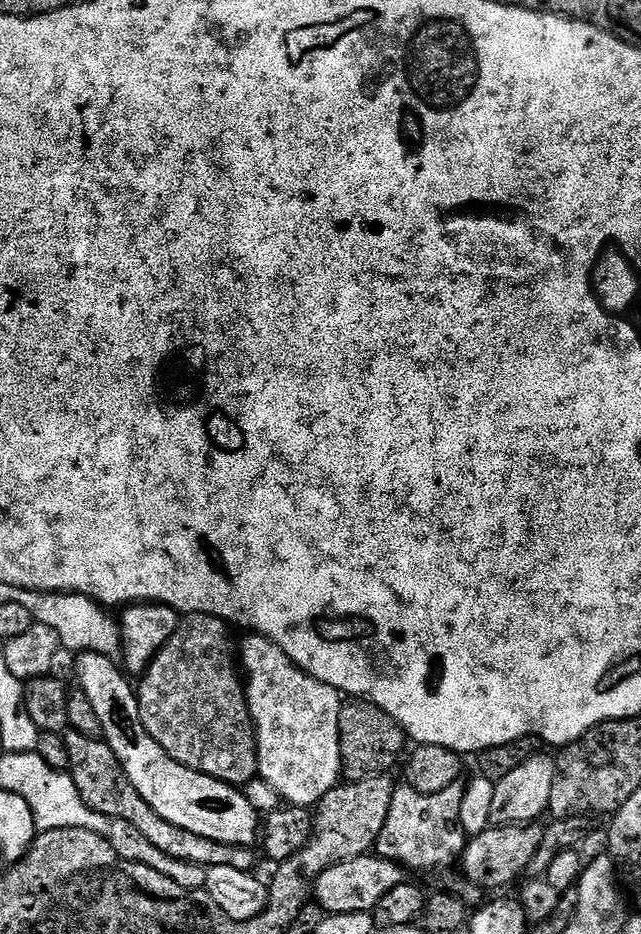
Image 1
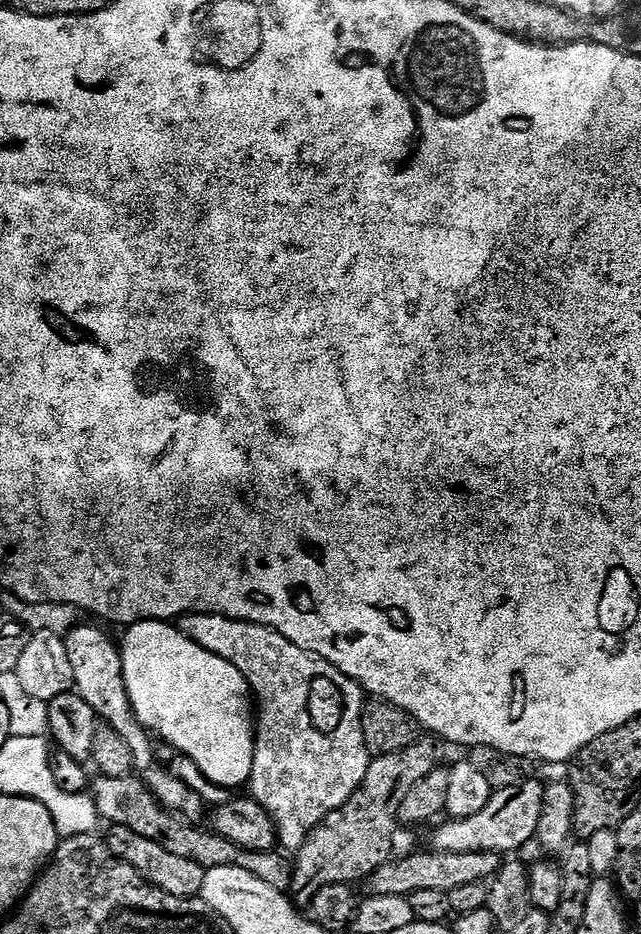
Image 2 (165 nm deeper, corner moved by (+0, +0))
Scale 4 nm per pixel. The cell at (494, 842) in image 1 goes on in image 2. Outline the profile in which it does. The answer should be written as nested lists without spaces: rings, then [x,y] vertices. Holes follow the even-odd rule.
[[[427,851],[408,856],[405,860],[398,861],[399,859],[397,859],[395,862],[384,864],[366,881],[367,887],[372,887],[370,889],[371,895],[394,894],[395,896],[409,897],[418,890],[442,890],[448,893],[450,890],[458,890],[458,886],[470,886],[472,882],[484,884],[491,881],[502,863],[501,853],[498,852],[454,854],[453,852]]]

